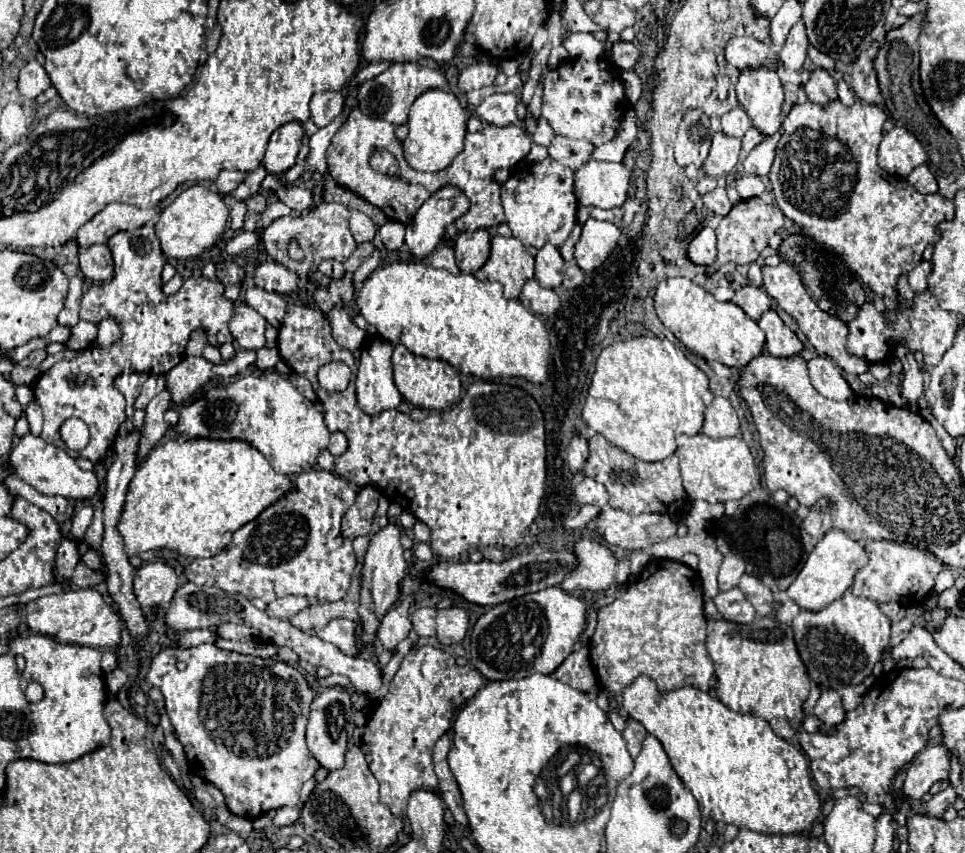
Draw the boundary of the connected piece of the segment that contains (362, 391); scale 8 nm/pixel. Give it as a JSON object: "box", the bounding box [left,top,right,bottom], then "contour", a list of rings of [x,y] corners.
{"box":[356,340,402,416],"contour":[[[374,340],[360,352],[356,372],[356,402],[362,412],[376,416],[386,408],[396,408],[402,402],[400,392],[392,382],[392,346],[384,340]]]}

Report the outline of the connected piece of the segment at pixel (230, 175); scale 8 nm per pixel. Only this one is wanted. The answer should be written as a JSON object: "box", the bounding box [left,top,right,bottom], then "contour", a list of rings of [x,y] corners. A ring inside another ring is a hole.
{"box":[216,170,246,194],"contour":[[[222,170],[220,176],[218,176],[218,180],[216,180],[216,190],[218,190],[220,194],[230,194],[230,192],[234,192],[236,186],[244,180],[244,176],[246,176],[246,174],[236,172],[236,170]]]}

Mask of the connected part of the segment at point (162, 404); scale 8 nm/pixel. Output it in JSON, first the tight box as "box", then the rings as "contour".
{"box":[140,388,172,458],"contour":[[[164,388],[160,394],[156,394],[146,410],[144,410],[144,430],[142,430],[142,438],[140,438],[140,458],[144,458],[158,440],[162,440],[164,432],[168,430],[168,426],[162,420],[162,414],[172,408],[172,396],[168,392],[168,388]]]}

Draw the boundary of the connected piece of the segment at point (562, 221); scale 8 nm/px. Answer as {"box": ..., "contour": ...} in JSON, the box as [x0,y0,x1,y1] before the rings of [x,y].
{"box":[500,158,578,267],"contour":[[[552,158],[532,164],[528,170],[526,169],[522,178],[511,176],[510,180],[502,184],[500,200],[506,224],[512,236],[518,238],[526,248],[526,252],[534,258],[534,267],[537,251],[544,244],[562,246],[570,230],[577,224],[578,200],[572,192],[572,186],[574,186],[574,172],[570,168],[556,164]]]}

